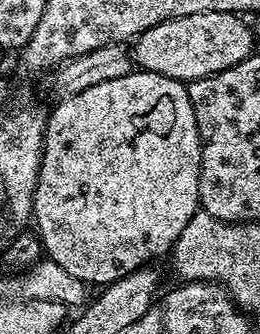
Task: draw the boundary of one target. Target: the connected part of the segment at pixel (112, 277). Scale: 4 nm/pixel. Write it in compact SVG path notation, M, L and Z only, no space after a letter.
M131 71L119 79L107 79L107 83L95 83L95 87L87 87L87 91L79 91L79 95L62 97L56 104L45 123L45 142L41 152L39 179L33 196L32 220L35 225L37 221L35 233L41 239L44 256L59 263L59 267L63 267L67 275L75 275L75 279L85 282L89 287L93 285L104 287L113 281L123 279L131 271L146 268L156 257L161 257L164 253L166 256L179 239L179 235L183 235L183 227L187 227L187 223L199 211L201 140L195 123L195 111L191 107L186 82L144 71Z

